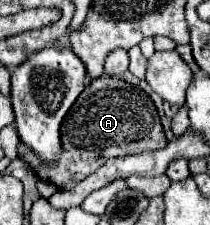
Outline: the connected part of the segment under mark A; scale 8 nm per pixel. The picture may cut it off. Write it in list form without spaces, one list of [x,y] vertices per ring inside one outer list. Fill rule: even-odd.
[[[102,76],[98,80],[92,80],[82,90],[78,100],[66,114],[62,122],[62,144],[62,160],[54,164],[54,168],[44,168],[44,164],[38,164],[38,158],[34,156],[34,152],[30,152],[30,148],[26,148],[26,144],[18,146],[18,156],[28,162],[28,166],[40,180],[48,180],[60,190],[70,190],[90,172],[96,172],[104,164],[104,160],[118,156],[118,150],[160,150],[168,146],[168,140],[150,96],[120,78]]]

